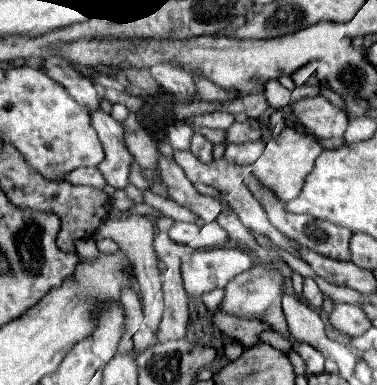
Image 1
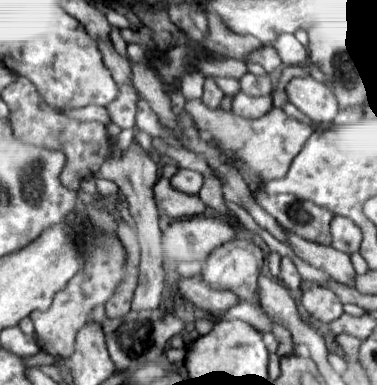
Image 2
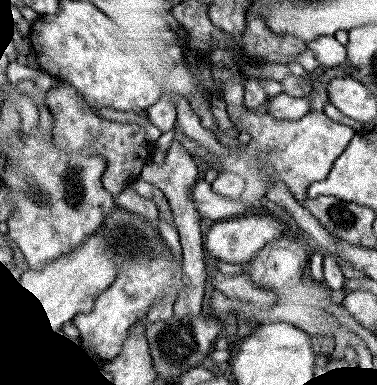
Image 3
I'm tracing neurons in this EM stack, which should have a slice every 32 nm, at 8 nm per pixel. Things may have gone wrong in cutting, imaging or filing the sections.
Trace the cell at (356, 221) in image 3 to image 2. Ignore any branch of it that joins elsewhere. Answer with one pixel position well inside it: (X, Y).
(308, 220)

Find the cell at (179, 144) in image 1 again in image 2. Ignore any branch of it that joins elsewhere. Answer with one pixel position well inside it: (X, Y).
(191, 85)

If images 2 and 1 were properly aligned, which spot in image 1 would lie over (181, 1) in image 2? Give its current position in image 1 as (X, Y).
(162, 56)

